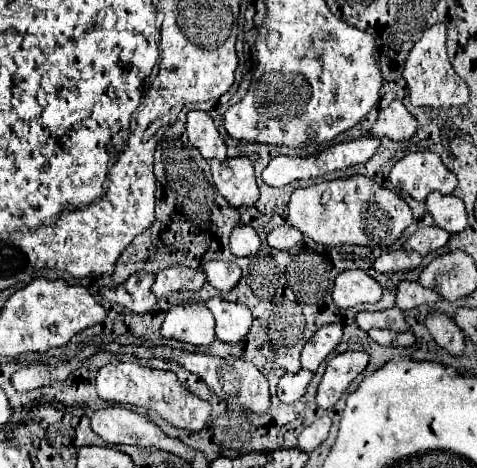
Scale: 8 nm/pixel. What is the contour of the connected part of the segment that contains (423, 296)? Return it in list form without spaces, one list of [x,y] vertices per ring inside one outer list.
[[[399,282],[397,288],[397,308],[401,310],[413,310],[421,304],[435,304],[437,302],[437,292],[429,292],[427,288],[421,288],[419,282]]]

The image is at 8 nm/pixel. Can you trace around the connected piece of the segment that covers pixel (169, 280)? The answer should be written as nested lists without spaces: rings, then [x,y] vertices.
[[[173,266],[157,274],[153,284],[153,294],[157,298],[165,298],[169,292],[197,292],[205,282],[205,274],[201,270],[191,270],[185,266]]]

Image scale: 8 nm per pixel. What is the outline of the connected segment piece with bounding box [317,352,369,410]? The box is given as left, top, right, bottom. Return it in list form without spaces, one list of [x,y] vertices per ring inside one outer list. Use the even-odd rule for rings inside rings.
[[[343,352],[327,362],[325,376],[317,390],[317,404],[327,410],[335,406],[349,384],[367,368],[369,356],[365,352]]]

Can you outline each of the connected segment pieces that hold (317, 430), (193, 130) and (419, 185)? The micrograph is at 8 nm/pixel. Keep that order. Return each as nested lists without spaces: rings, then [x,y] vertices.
[[[321,416],[317,422],[313,422],[311,426],[307,426],[301,434],[299,434],[299,450],[303,452],[313,452],[329,434],[331,428],[331,418],[329,416]]]
[[[201,110],[187,112],[187,136],[189,142],[201,152],[205,160],[225,160],[227,158],[227,146],[223,138],[219,136],[211,116],[207,116]]]
[[[411,152],[389,172],[389,182],[411,198],[423,202],[429,192],[451,194],[457,178],[445,168],[435,152]]]

